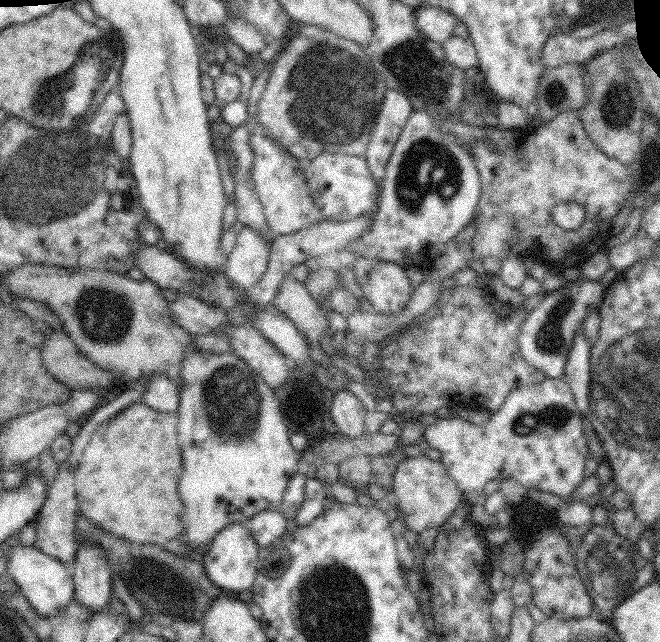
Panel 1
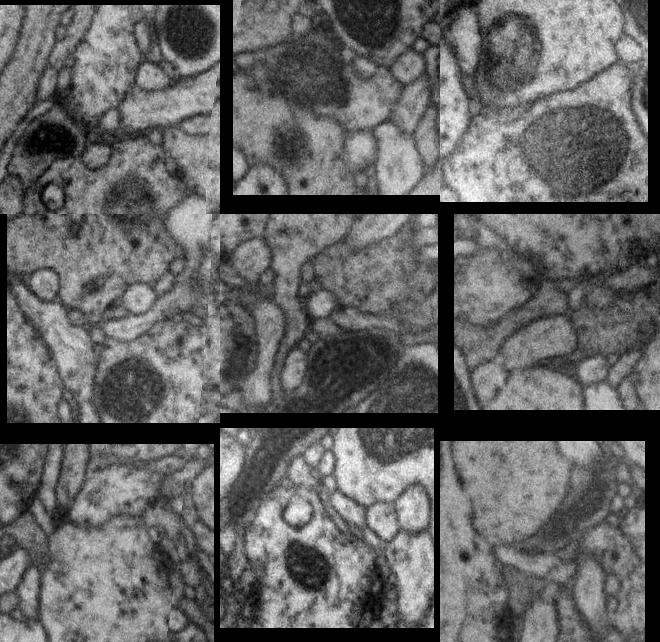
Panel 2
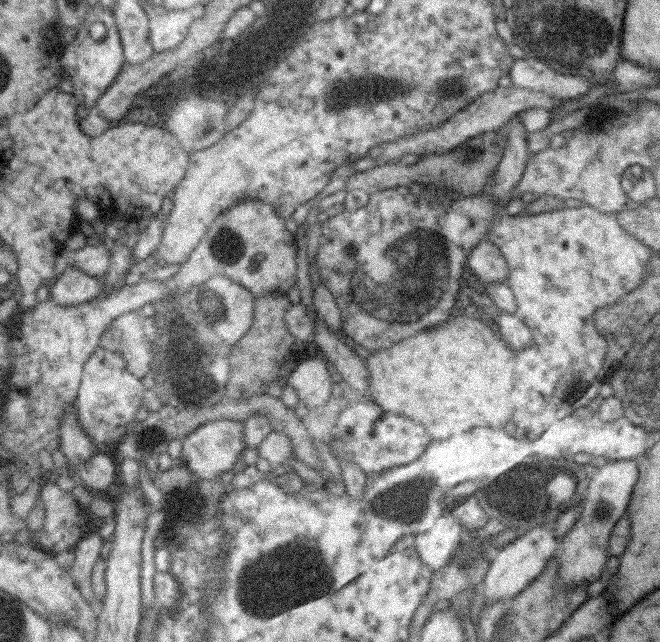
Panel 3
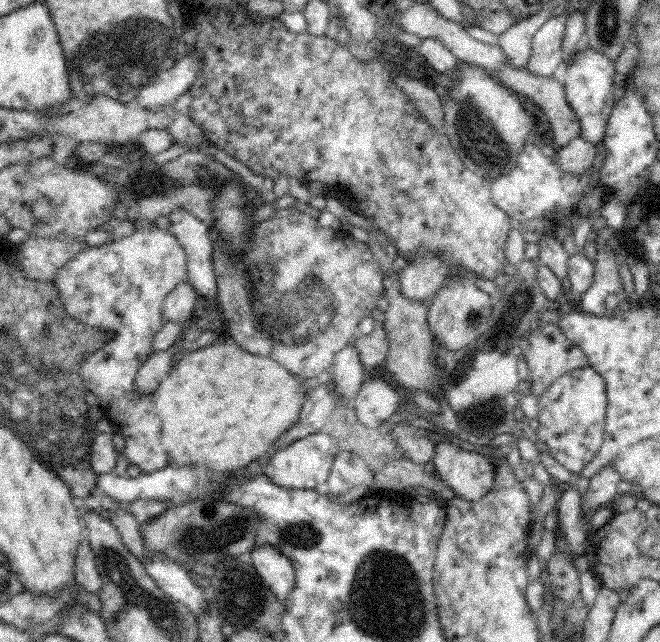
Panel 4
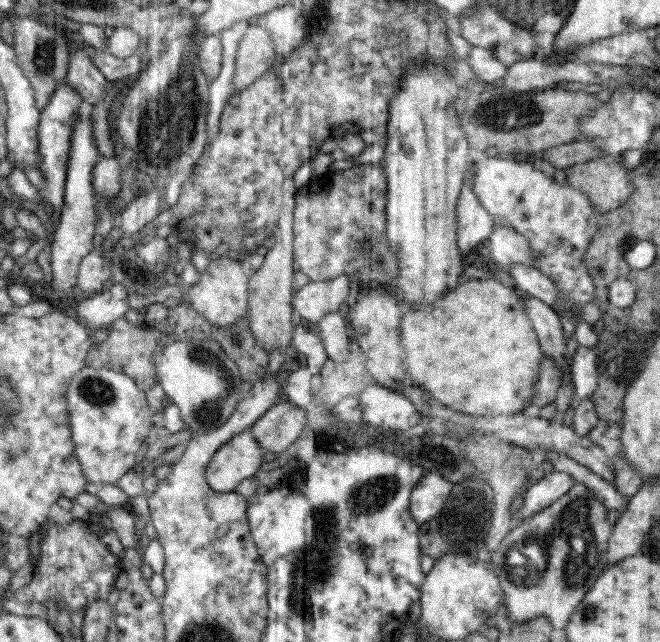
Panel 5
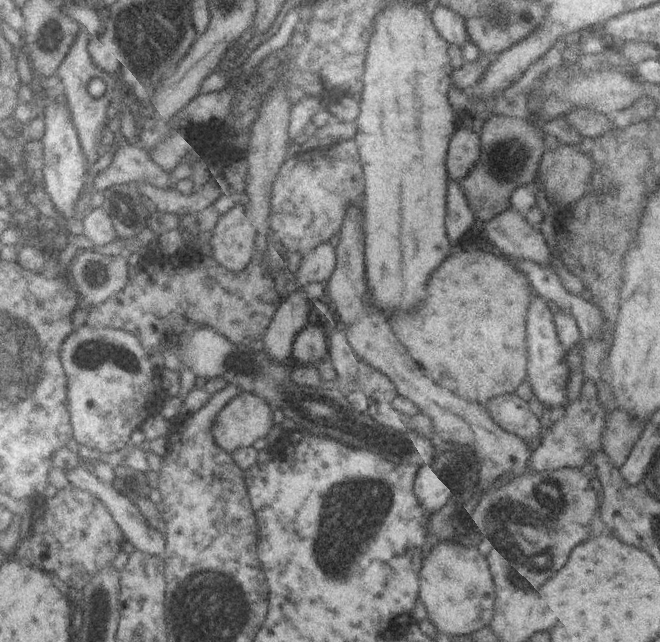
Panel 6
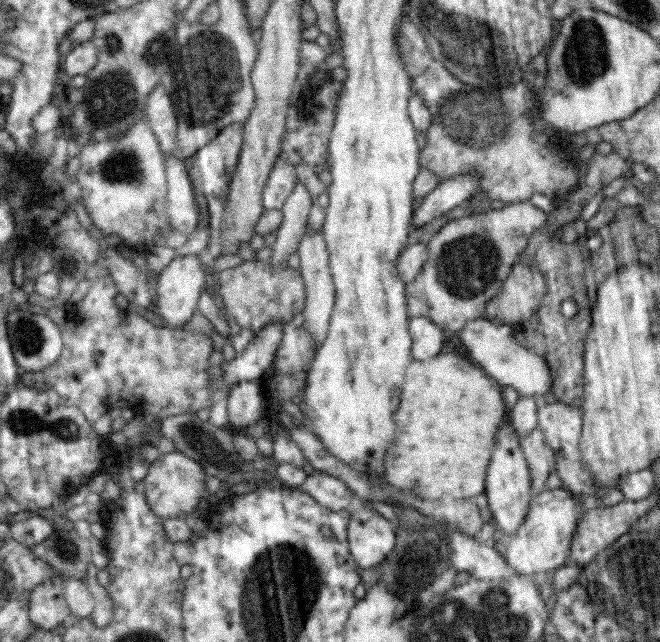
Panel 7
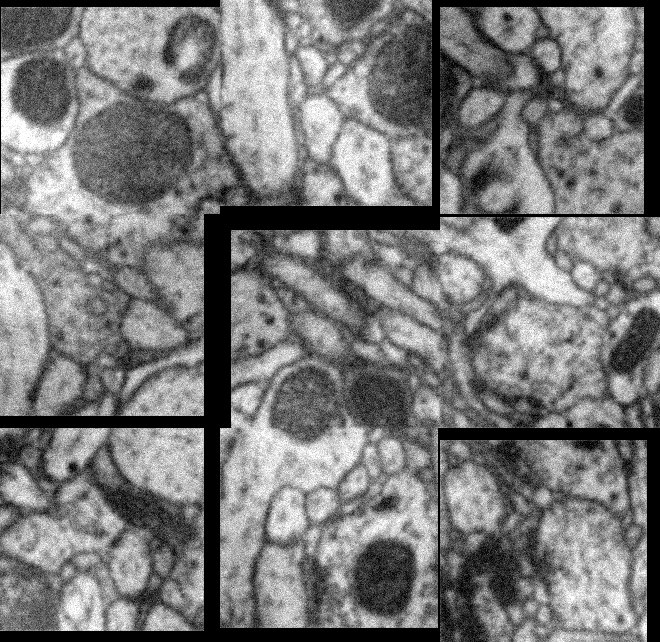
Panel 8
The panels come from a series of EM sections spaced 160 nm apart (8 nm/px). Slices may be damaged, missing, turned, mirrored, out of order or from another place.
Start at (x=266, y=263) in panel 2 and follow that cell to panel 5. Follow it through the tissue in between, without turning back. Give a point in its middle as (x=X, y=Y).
(x=222, y=295)

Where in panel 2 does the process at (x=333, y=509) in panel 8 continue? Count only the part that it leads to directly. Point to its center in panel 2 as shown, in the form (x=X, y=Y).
(x=382, y=518)

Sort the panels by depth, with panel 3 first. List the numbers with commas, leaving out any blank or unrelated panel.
3, 4, 5, 6, 7, 1, 8, 2

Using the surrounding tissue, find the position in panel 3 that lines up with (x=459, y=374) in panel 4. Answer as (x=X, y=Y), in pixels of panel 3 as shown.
(x=227, y=351)

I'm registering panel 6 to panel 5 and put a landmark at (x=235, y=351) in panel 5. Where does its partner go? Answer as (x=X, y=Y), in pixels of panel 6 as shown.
(x=239, y=313)

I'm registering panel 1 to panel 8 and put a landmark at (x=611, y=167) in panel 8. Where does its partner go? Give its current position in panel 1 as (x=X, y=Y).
(x=538, y=155)

